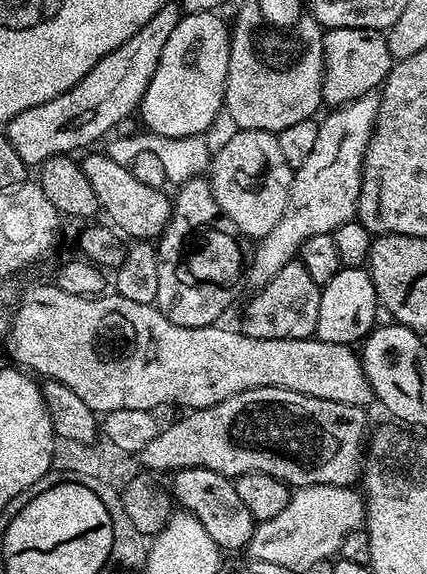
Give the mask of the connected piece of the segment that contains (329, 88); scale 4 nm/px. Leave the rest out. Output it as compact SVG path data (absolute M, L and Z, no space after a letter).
M327 28L322 34L322 49L322 99L330 106L350 104L362 96L377 93L396 63L388 50L386 32L377 28Z

